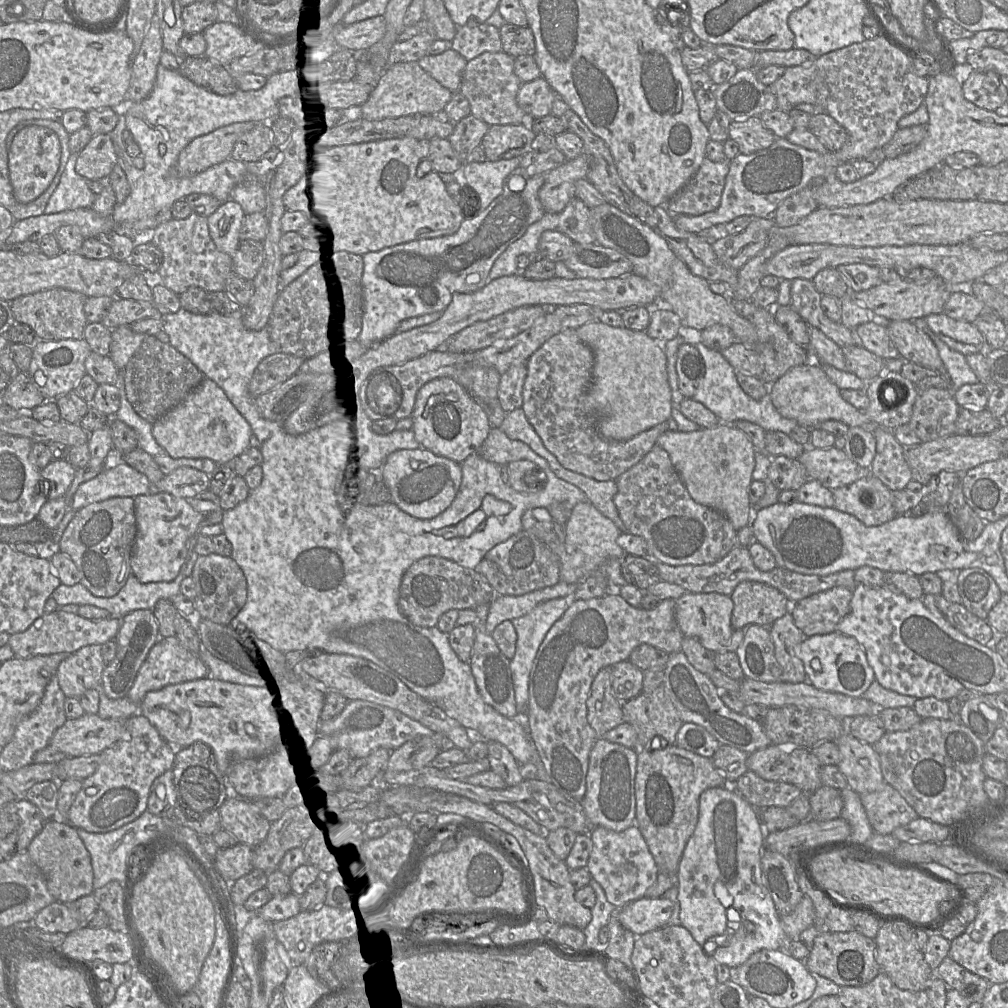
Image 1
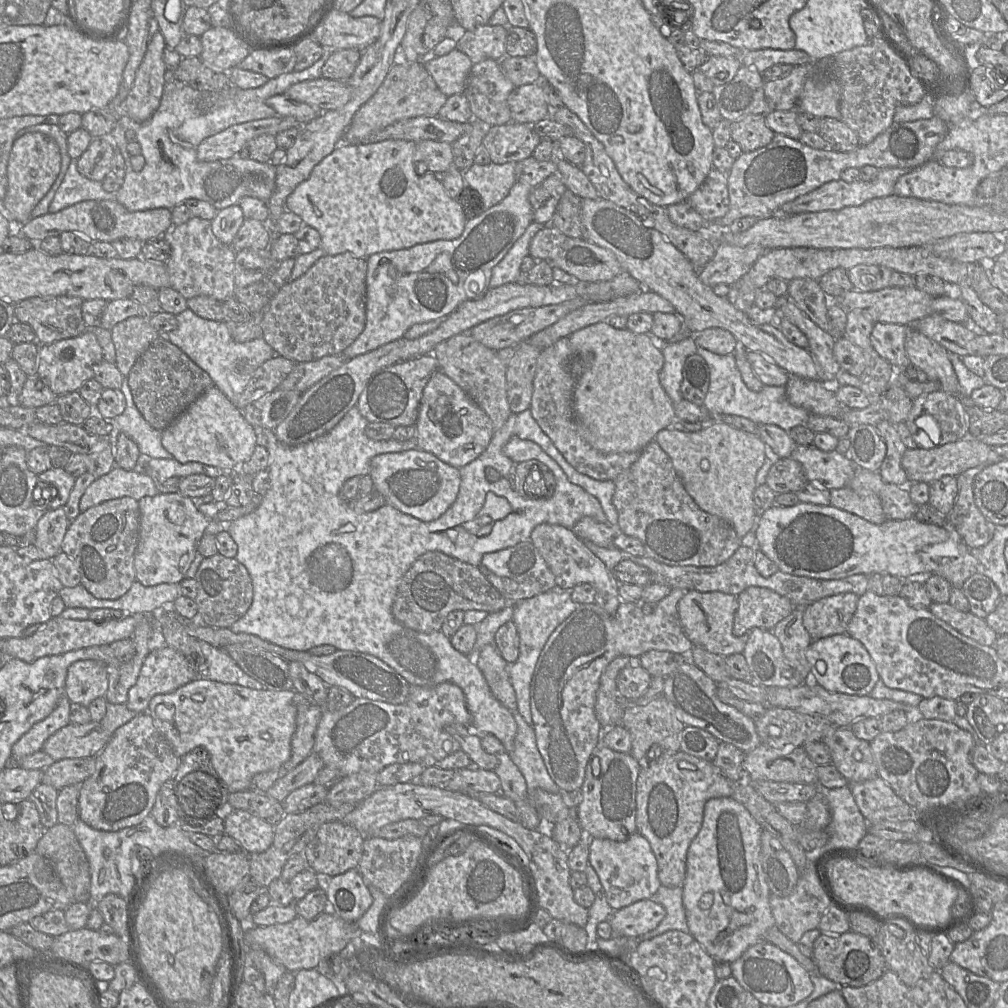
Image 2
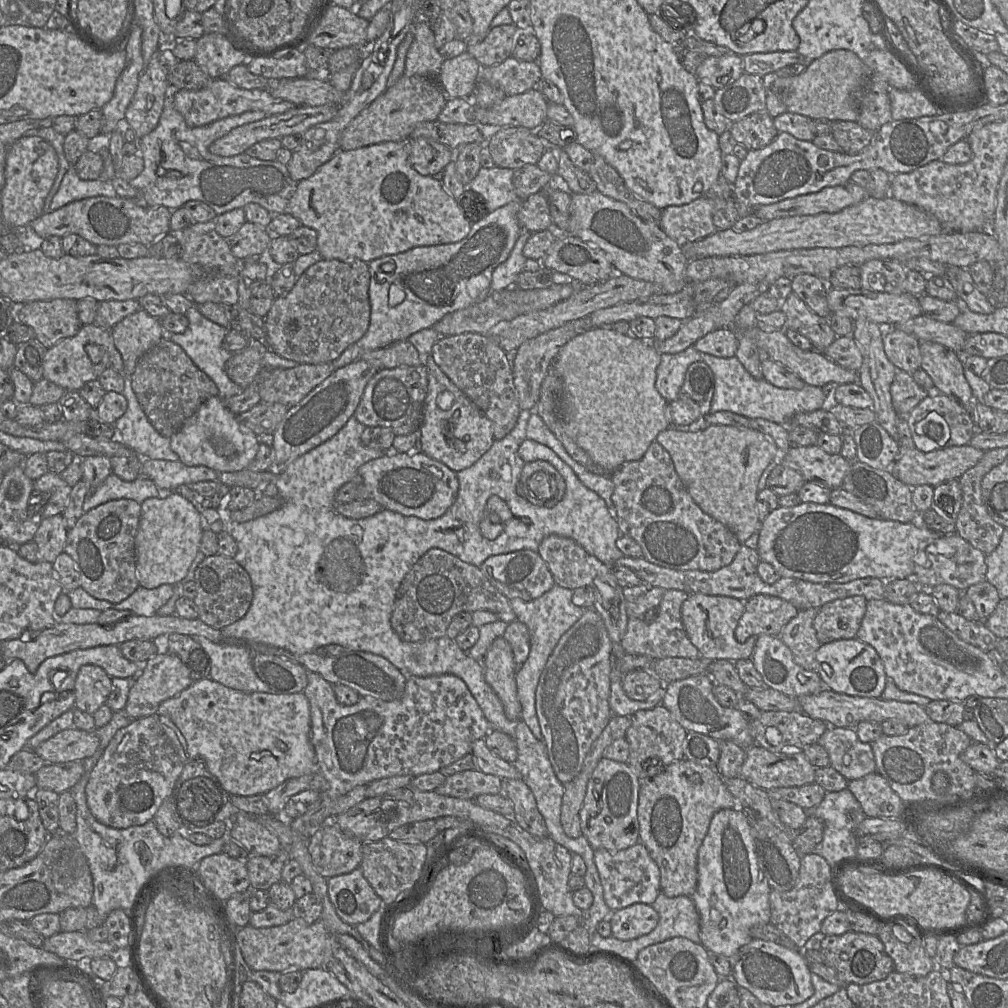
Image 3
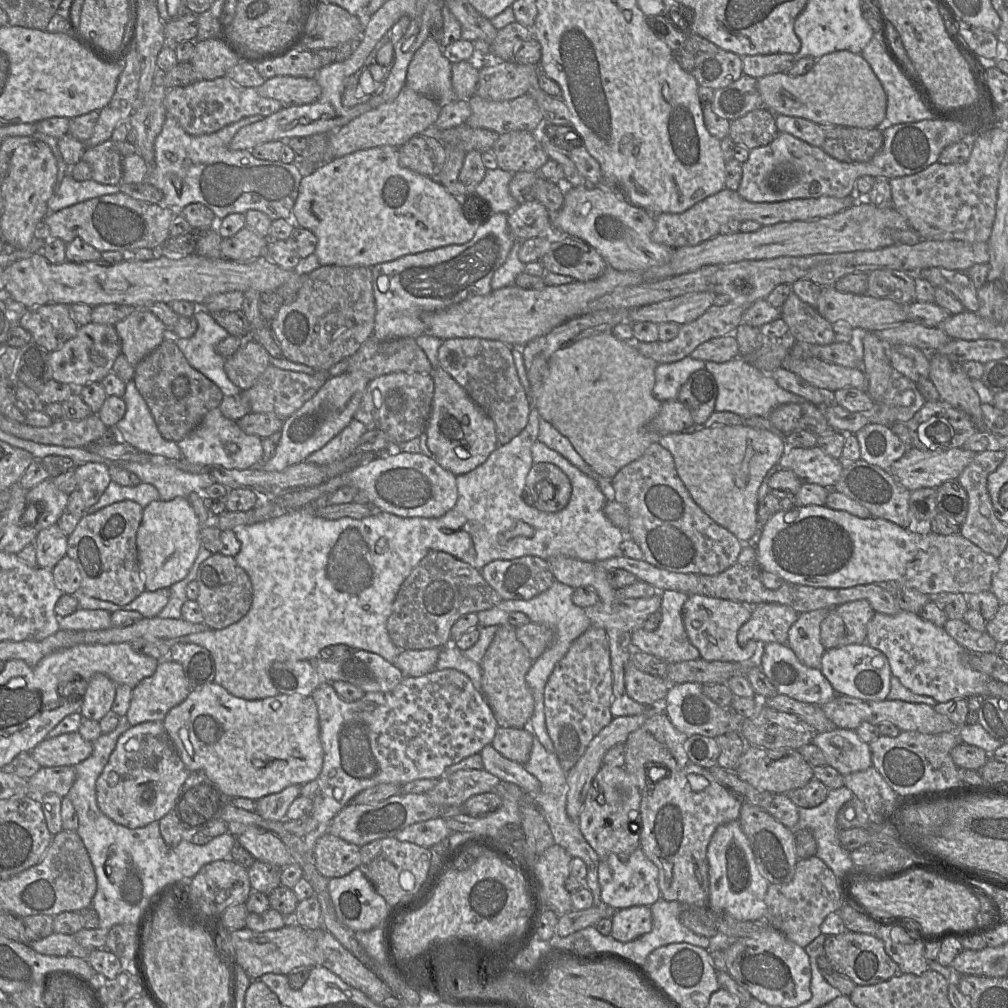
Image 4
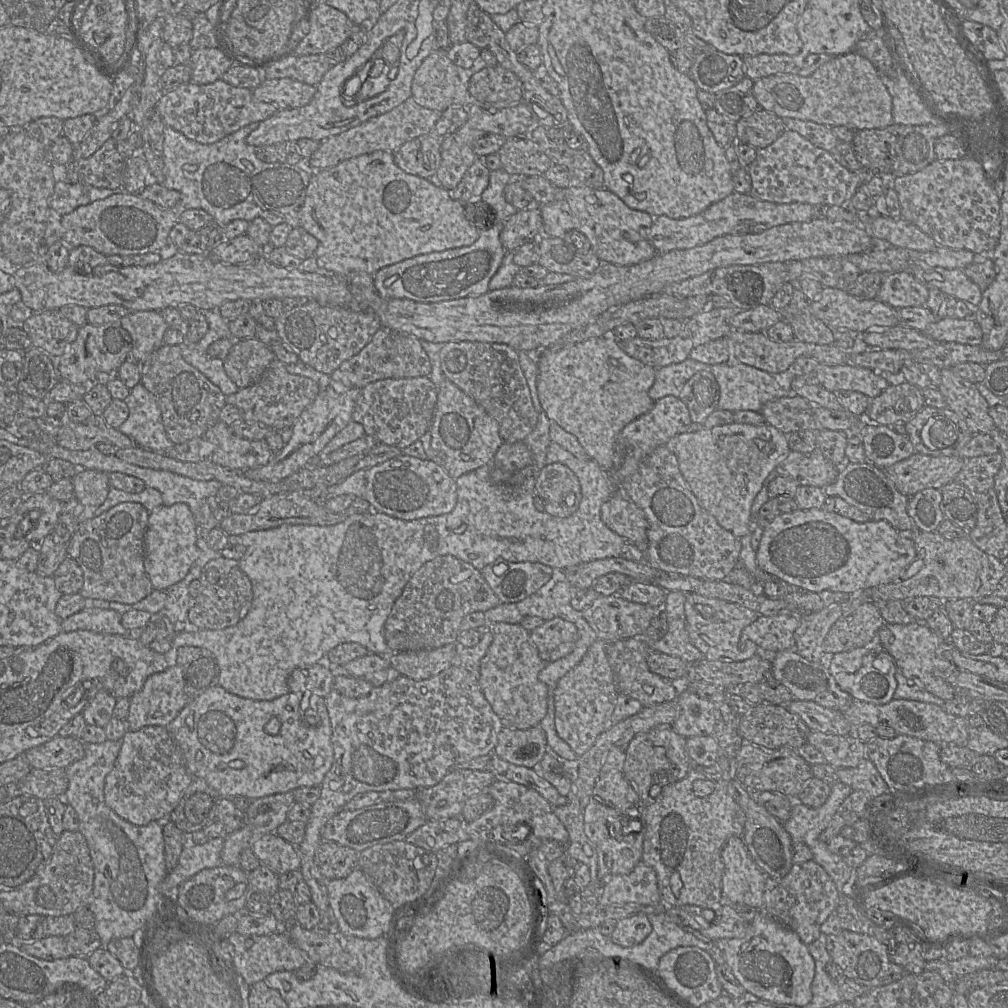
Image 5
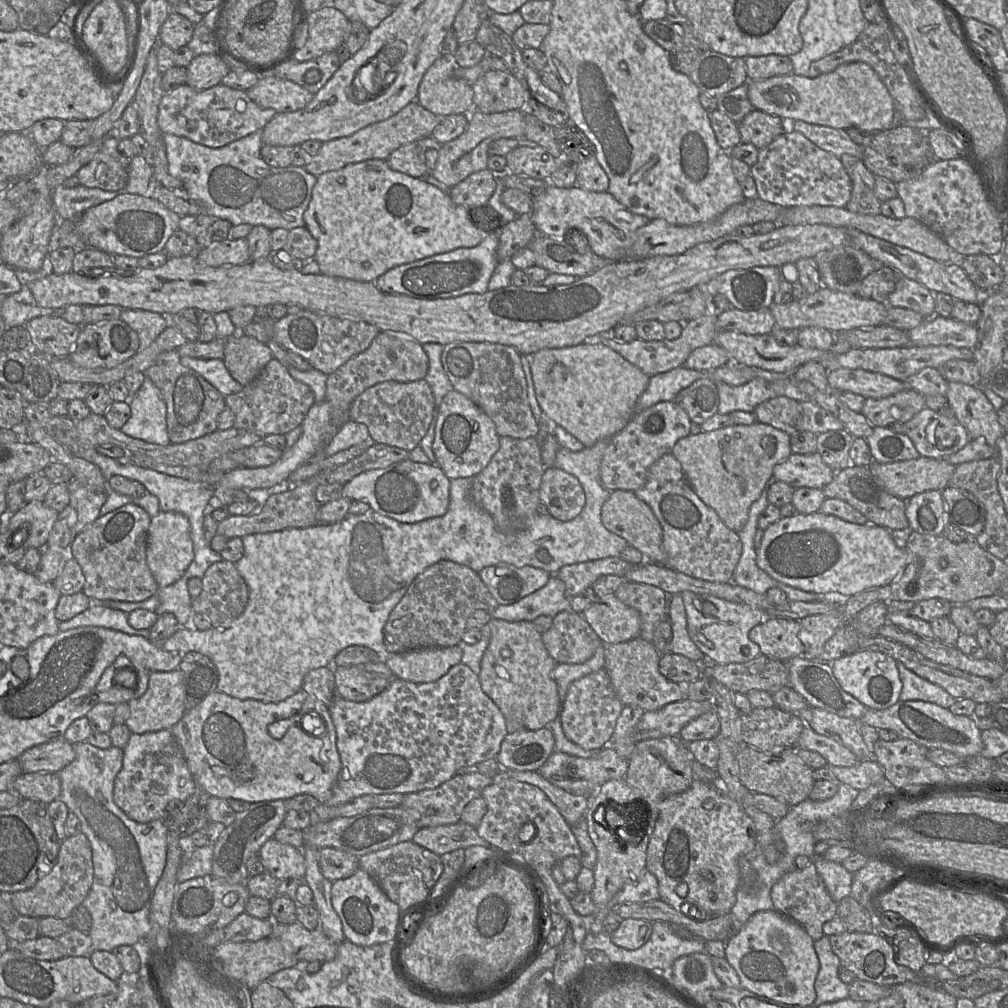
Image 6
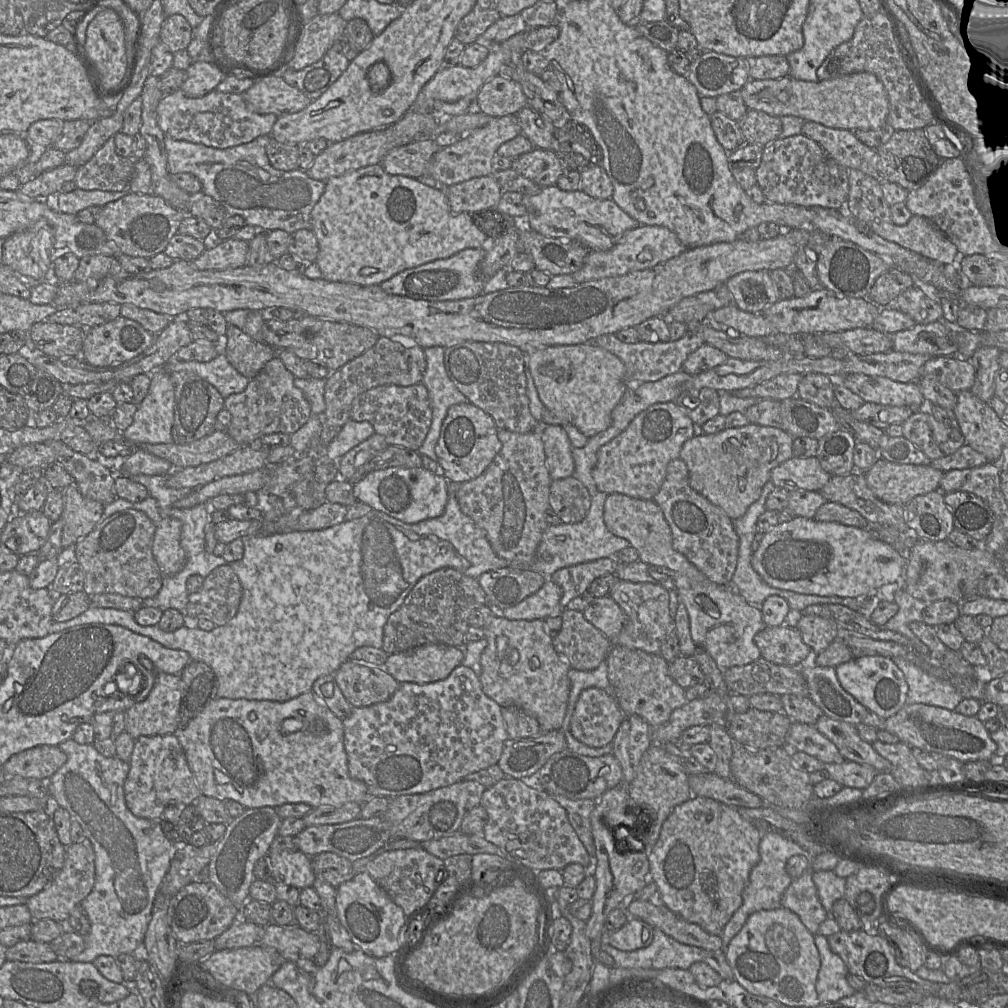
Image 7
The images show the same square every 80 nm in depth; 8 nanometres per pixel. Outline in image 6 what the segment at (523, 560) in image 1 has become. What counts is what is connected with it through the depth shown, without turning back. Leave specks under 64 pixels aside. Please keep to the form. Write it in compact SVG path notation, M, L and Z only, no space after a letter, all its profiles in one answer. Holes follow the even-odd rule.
M506 563L485 567L478 574L499 605L519 601L545 586L551 577L540 568Z

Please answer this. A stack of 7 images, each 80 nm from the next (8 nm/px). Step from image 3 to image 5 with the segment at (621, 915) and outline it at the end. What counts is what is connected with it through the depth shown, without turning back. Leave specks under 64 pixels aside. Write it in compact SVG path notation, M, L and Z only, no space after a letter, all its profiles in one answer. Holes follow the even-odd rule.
M638 913L617 921L611 934L613 943L622 947L633 947L643 942L652 931L648 915Z

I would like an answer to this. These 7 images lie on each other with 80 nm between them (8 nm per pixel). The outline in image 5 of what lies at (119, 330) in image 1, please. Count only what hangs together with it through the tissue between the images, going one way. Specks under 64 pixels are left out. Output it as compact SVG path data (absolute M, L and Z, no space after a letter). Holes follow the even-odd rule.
M132 311L119 321L131 337L130 358L136 363L142 363L163 344L164 333L169 327L159 311Z

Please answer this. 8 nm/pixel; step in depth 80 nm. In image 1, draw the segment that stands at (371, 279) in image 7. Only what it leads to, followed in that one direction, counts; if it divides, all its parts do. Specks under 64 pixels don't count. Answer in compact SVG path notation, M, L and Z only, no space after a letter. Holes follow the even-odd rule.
M411 137L325 147L307 174L285 192L283 203L286 210L302 213L307 223L322 230L329 252L363 256L414 240L454 234L464 220L460 207L447 193L438 173L431 171L423 177L416 174L419 162L426 159L428 151L428 140Z

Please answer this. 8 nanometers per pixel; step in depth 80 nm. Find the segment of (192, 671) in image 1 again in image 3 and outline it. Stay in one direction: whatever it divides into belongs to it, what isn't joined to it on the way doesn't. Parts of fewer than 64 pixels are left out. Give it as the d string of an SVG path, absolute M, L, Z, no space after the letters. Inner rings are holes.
M162 648L160 653L143 664L142 671L137 675L136 682L129 691L124 710L133 719L156 715L163 701L177 696L193 682L190 672L182 660Z

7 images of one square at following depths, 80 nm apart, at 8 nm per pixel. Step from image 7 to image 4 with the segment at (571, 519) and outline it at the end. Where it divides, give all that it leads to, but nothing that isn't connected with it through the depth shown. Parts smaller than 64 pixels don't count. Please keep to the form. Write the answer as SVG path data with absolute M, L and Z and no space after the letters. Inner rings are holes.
M534 463L526 478L526 489L535 500L535 507L543 512L556 513L568 505L572 484L568 476L555 464ZM541 480L548 480L555 489L555 496L552 500L546 501L538 496L536 485Z

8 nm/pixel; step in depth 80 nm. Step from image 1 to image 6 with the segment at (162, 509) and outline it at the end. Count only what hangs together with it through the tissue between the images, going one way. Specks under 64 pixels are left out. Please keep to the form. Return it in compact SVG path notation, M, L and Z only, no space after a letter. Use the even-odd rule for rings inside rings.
M162 512L151 518L147 533L146 560L159 587L179 580L194 559L191 526L188 518L178 512Z

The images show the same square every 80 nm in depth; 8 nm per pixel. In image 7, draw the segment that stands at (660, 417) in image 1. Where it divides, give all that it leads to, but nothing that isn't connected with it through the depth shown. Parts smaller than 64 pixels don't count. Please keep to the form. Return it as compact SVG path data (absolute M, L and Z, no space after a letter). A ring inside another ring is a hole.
M592 343L549 346L525 353L544 406L591 438L608 429L612 412L628 390L626 367L608 350Z

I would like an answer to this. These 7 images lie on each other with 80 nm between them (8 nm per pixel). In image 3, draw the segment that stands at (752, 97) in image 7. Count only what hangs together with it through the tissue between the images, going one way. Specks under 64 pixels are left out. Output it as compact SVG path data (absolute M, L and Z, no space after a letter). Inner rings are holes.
M850 50L830 51L807 64L799 75L769 77L767 89L779 96L788 112L809 118L829 121L858 121L858 100L865 82L865 65L861 58Z

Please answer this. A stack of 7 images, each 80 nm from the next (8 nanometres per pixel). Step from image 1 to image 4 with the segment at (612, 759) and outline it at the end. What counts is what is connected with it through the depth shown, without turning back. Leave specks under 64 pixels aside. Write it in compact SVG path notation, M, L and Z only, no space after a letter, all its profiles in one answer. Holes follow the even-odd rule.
M605 764L601 766L593 779L578 821L583 836L600 859L609 854L616 854L620 860L626 861L636 849L640 848L636 809L641 797L636 780L624 767Z

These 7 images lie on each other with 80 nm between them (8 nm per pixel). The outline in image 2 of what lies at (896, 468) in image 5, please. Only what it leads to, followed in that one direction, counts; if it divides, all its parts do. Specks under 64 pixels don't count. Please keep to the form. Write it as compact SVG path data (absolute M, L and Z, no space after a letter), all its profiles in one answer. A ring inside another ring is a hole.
M967 436L961 440L939 445L931 449L914 448L905 451L902 457L902 467L905 470L909 483L932 483L944 476L959 476L968 469L979 466L991 458L992 447L978 438Z

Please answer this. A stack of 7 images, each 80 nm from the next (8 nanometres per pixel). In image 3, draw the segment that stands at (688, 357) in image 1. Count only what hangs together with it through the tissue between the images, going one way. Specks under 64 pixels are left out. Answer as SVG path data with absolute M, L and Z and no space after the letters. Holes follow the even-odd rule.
M703 361L690 364L678 399L689 405L700 417L704 417L710 413L713 394L714 376L711 369Z

